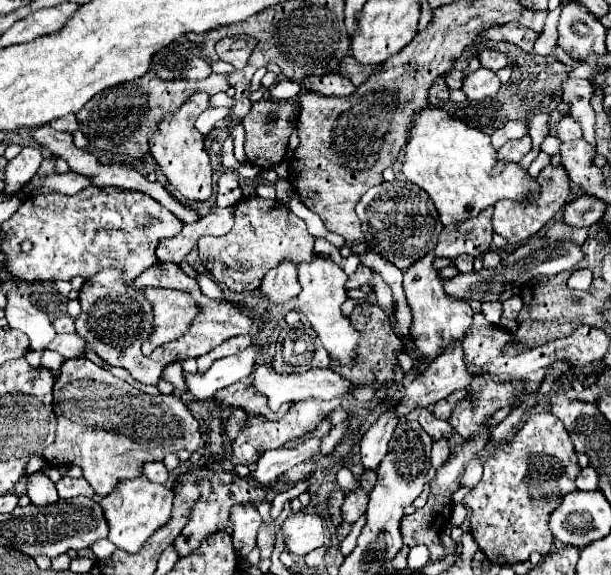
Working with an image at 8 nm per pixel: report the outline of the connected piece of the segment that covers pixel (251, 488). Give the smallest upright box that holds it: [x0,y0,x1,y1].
[175,468,275,556]

